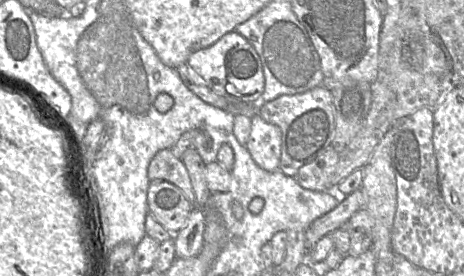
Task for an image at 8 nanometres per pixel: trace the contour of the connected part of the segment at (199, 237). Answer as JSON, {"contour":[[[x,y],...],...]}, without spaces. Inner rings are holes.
{"contour":[[[193,208],[186,225],[176,232],[172,239],[175,244],[176,258],[197,256],[203,247],[205,215],[201,208]]]}

